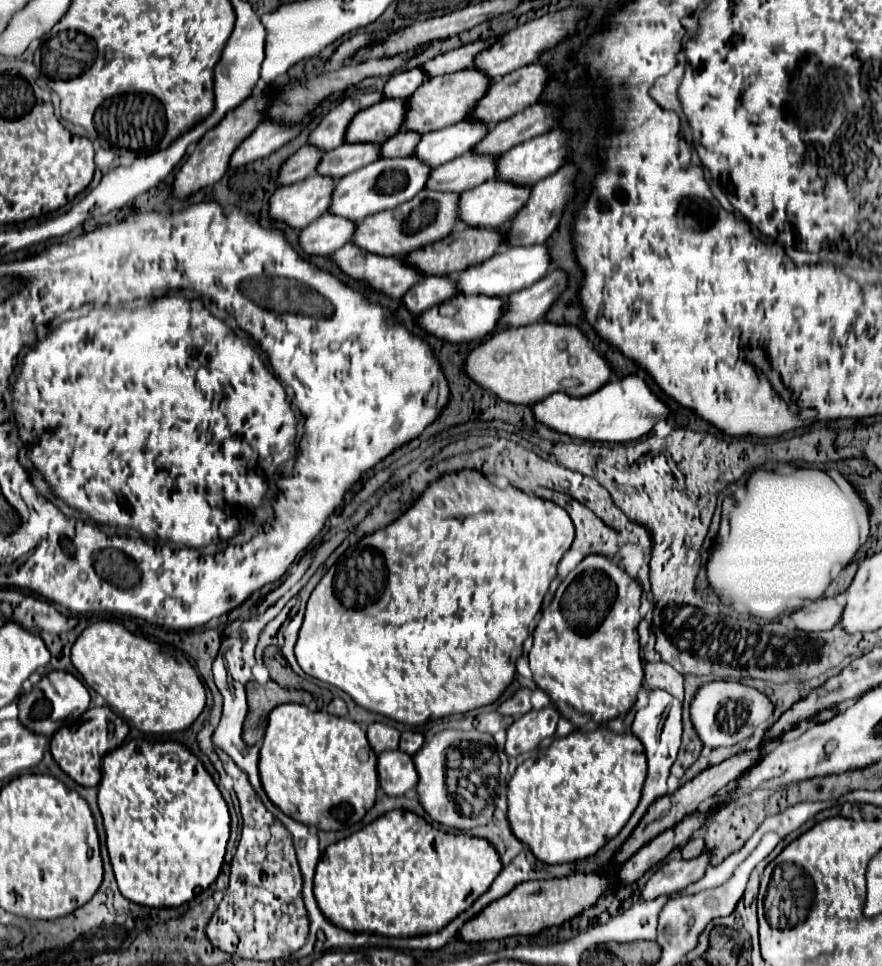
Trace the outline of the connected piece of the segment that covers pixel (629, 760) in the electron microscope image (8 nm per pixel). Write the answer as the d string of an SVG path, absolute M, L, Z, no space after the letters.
M599 728L595 732L571 732L565 738L553 738L549 746L537 748L531 752L523 764L517 766L509 782L509 822L515 836L529 844L533 854L547 864L573 862L593 856L603 844L615 838L621 828L631 818L633 810L639 804L641 788L647 776L647 758L645 748L637 736L617 734L609 728Z

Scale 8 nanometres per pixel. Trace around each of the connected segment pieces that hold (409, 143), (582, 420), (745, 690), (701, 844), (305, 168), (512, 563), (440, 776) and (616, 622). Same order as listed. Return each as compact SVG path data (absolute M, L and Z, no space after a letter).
M397 132L397 136L391 136L387 142L381 144L381 158L397 158L397 156L411 156L417 142L419 134L415 132Z
M625 376L619 380L611 380L597 392L583 398L555 392L553 396L533 404L531 412L537 422L573 438L593 442L631 442L647 434L659 420L665 420L669 408L655 398L655 394L649 390L641 376Z
M727 680L703 684L691 702L693 726L701 742L709 748L733 746L747 740L749 736L753 736L757 726L769 720L771 714L773 714L773 704L765 694L761 694L751 686L739 682L727 682Z
M697 838L697 840L691 840L691 842L687 842L687 844L683 846L681 856L683 856L685 860L691 860L691 858L697 858L703 850L705 850L705 840L703 840L703 838Z
M303 146L299 148L289 160L285 160L285 164L281 166L279 178L277 178L277 186L289 186L293 182L301 182L307 176L315 174L315 168L321 160L323 152L313 148L313 146Z
M477 470L447 472L439 480L431 482L423 490L423 494L415 500L415 504L393 524L363 536L357 544L347 548L345 554L321 578L321 582L317 584L307 602L305 620L299 630L299 640L295 646L297 662L305 674L341 688L359 706L411 726L419 726L429 718L443 718L449 714L461 714L479 706L487 706L495 702L501 696L501 692L513 682L515 662L521 656L521 646L525 638L529 636L529 624L539 612L541 602L549 590L549 584L557 576L557 564L569 550L573 538L575 530L573 522L569 520L569 514L551 500L529 496L513 486L501 490Z
M443 730L415 754L413 762L419 772L419 800L433 820L457 830L471 830L493 818L497 798L507 784L507 754L491 734Z
M593 554L583 558L581 564L577 564L575 570L565 576L551 604L541 612L541 620L533 630L533 646L529 652L533 680L551 696L555 708L563 718L573 722L573 726L583 728L589 722L603 724L633 708L637 692L643 684L643 666L639 654L641 646L637 634L637 626L641 622L639 604L639 582L607 556Z

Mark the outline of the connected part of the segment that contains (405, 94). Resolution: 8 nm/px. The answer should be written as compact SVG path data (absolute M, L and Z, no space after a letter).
M413 68L413 70L407 70L407 72L397 72L383 86L383 92L385 92L383 98L407 100L425 82L425 78L427 78L425 72L421 72L419 68Z

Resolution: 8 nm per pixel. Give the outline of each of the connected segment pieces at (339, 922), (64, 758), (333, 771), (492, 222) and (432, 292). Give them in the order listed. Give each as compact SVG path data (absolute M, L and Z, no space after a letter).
M391 810L383 816L379 816L373 824L365 826L363 830L351 834L349 838L331 844L321 854L319 864L317 864L317 872L315 872L315 898L319 902L321 912L339 928L353 930L353 932L371 932L371 934L381 934L381 936L417 936L417 934L429 934L429 932L441 930L457 914L467 910L481 894L487 892L487 888L493 884L493 880L497 878L501 868L503 868L503 864L501 864L501 858L497 856L497 850L485 838L477 838L477 836L469 836L469 834L447 834L443 830L433 828L427 820L423 820L421 816L417 816L409 810Z
M109 706L89 708L83 718L73 724L65 724L51 738L51 754L55 762L81 786L97 786L101 780L101 760L107 752L121 746L125 736L129 734L129 726L121 716L117 716Z
M281 704L269 716L265 742L259 760L261 782L271 802L287 816L319 830L341 830L357 824L375 804L377 796L377 754L369 748L365 730L349 718L311 712L301 704Z
M487 180L485 184L461 194L461 222L471 228L501 228L523 208L529 192L531 188L527 186Z
M427 276L419 280L415 286L411 286L401 300L411 314L421 314L423 310L443 304L443 300L457 294L459 292L455 288L453 276Z

